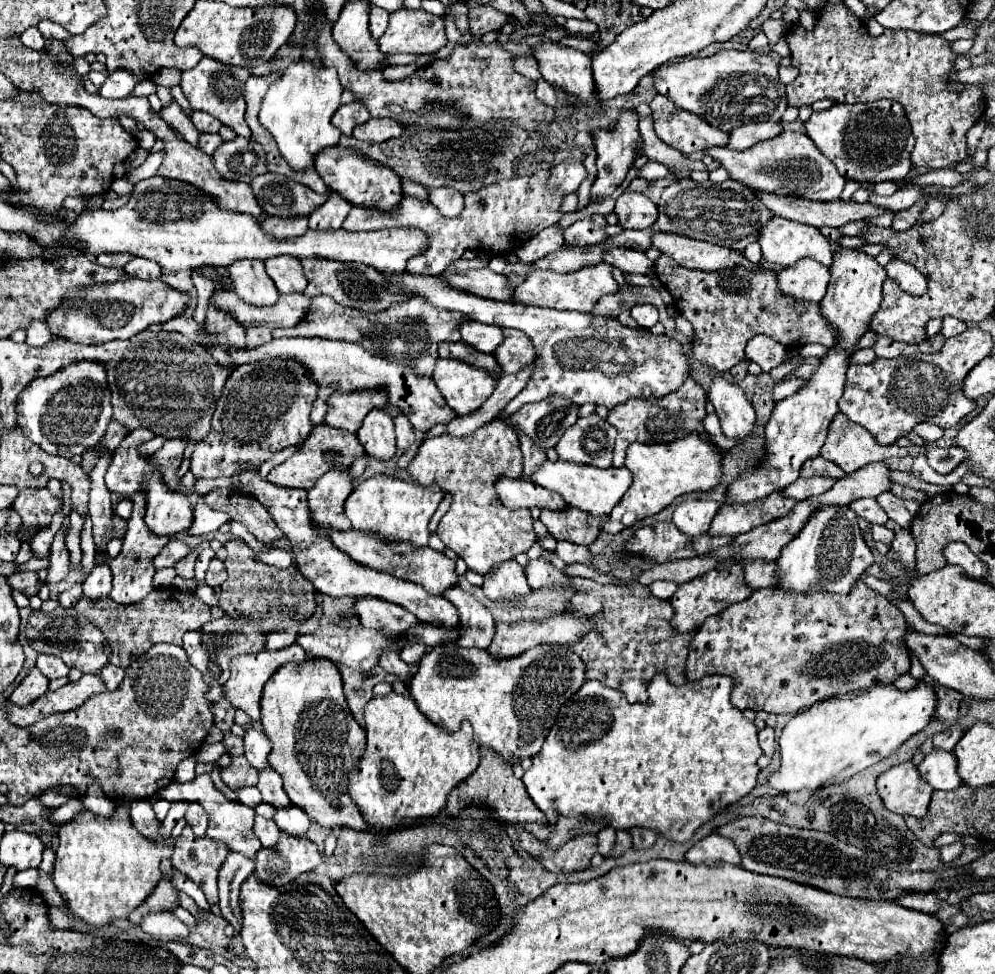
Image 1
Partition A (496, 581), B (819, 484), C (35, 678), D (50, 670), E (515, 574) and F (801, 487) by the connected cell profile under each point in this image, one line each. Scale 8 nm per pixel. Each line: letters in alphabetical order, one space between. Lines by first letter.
A E
B F
C
D

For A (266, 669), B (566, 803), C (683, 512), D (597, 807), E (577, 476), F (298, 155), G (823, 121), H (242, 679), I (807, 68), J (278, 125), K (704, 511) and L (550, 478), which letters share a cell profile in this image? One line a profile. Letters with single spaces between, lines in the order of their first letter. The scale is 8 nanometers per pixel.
A H
B D
C K
E L
F J
G
I

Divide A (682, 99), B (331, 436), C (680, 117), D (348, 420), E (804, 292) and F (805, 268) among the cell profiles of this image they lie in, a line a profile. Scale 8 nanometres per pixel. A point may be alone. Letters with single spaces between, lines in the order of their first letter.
A
B
C
D
E F

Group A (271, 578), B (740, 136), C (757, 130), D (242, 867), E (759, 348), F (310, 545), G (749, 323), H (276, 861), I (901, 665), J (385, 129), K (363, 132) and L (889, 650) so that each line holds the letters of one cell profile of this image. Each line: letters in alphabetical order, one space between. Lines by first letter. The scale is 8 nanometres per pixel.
A
B C
D
E
F
G
H
I L
J K

